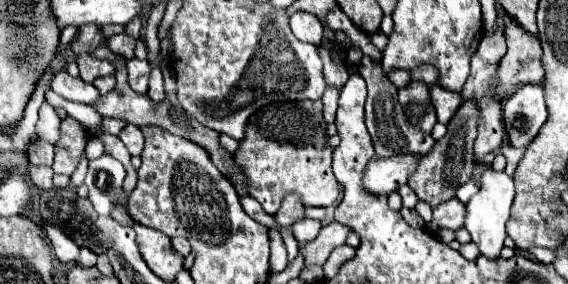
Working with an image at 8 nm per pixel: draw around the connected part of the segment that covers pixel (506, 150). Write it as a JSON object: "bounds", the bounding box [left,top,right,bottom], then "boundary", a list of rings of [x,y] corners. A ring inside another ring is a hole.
{"bounds":[501,145,523,177],"boundary":[[[507,145],[507,147],[501,147],[501,153],[503,153],[503,155],[505,155],[505,159],[507,159],[505,173],[509,173],[509,177],[513,177],[515,167],[517,167],[519,159],[523,157],[523,149],[517,149],[517,147],[513,147],[513,145]]]}

